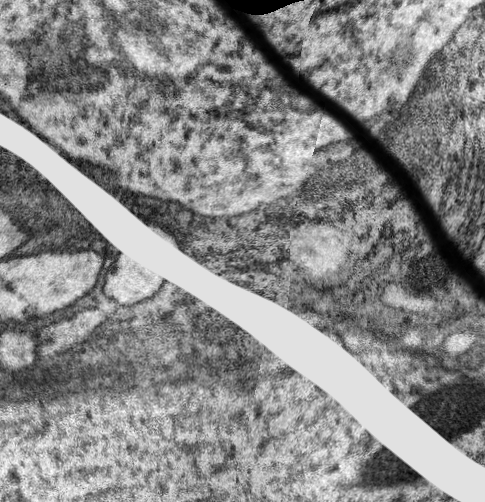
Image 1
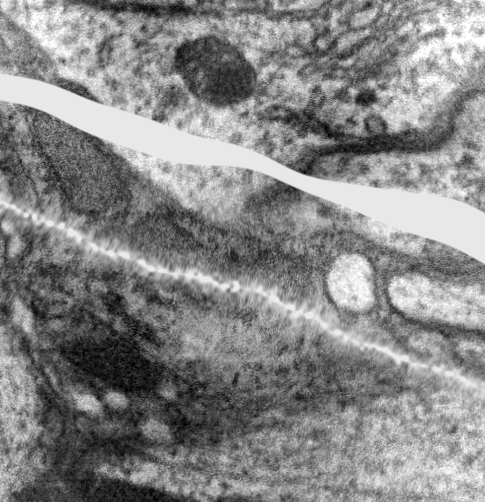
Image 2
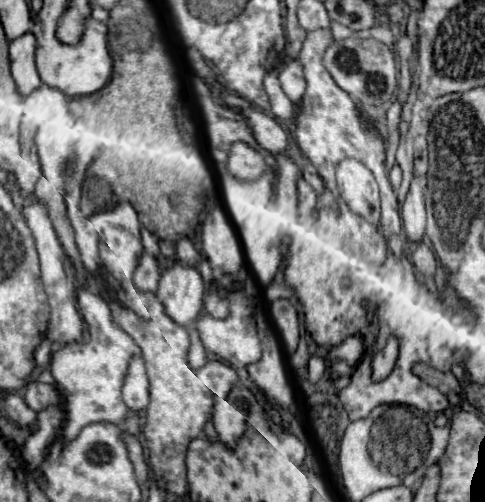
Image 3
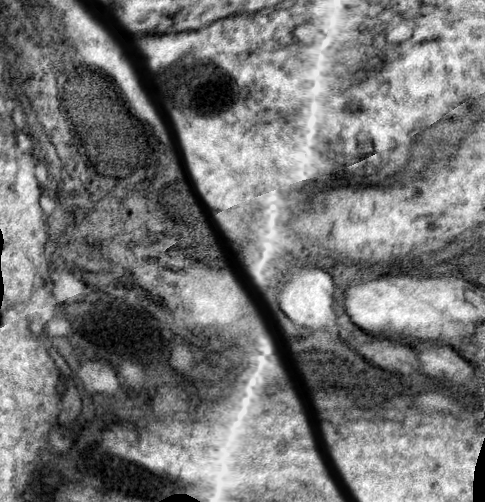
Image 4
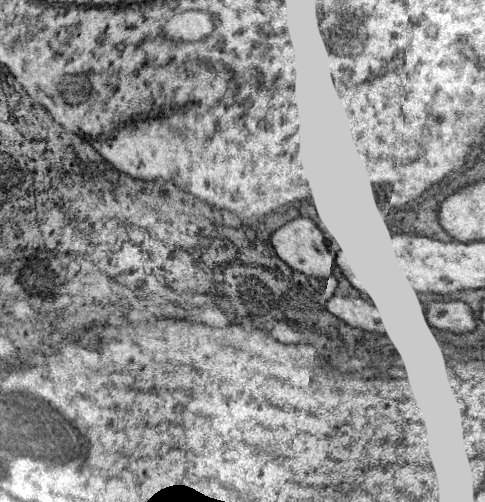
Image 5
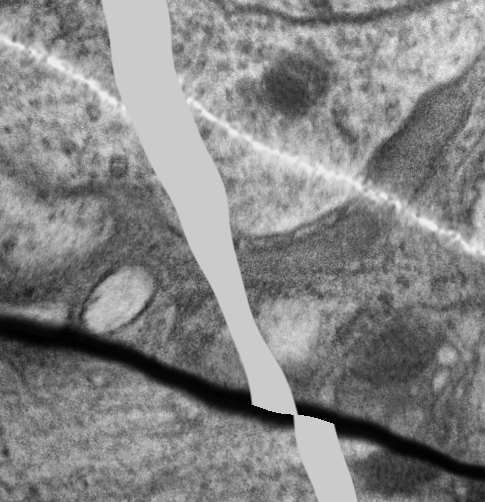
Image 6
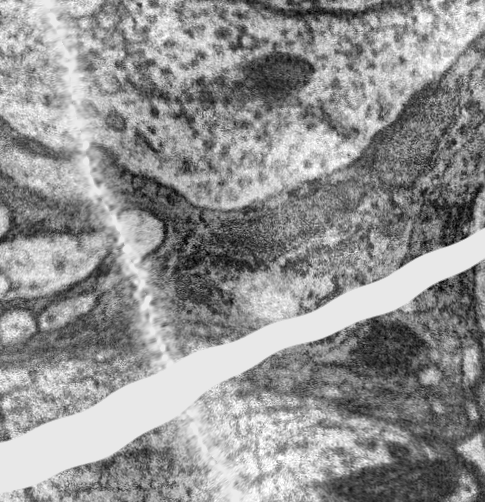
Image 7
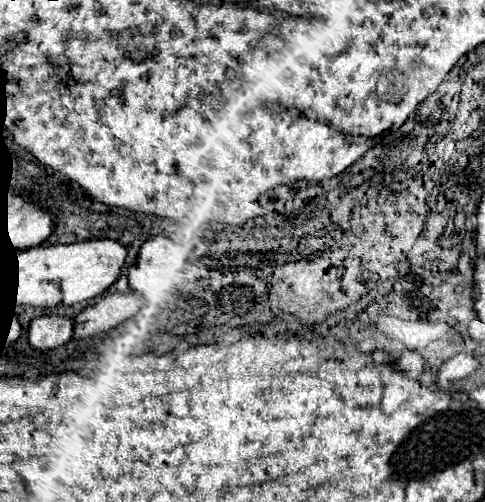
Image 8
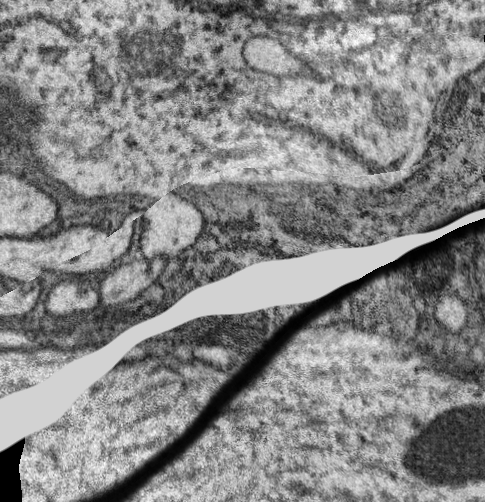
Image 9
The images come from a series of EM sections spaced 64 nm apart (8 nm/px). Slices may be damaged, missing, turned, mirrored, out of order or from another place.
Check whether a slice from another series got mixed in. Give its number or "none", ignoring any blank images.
3

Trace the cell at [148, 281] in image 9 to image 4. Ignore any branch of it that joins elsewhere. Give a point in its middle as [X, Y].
[381, 354]

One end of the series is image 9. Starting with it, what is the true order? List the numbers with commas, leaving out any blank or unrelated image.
9, 5, 8, 1, 7, 6, 4, 2

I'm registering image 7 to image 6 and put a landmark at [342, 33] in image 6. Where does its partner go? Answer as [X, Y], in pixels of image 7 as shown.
[331, 28]

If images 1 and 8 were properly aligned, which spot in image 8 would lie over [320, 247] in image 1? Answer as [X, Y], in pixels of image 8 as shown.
[301, 292]

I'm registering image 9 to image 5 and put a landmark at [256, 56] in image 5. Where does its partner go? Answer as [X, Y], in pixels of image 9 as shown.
[205, 74]

